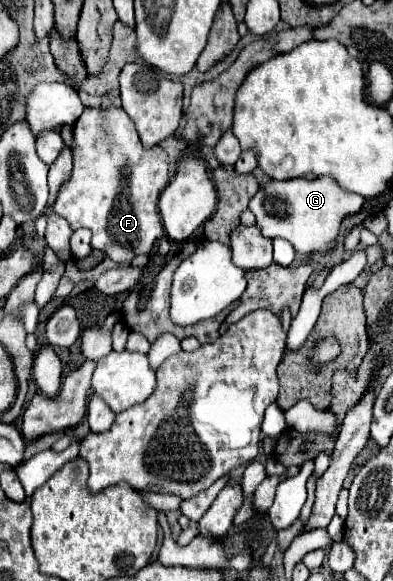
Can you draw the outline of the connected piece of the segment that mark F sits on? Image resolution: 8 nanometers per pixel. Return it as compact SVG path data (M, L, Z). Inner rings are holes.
M97 106L97 108L83 110L79 120L73 124L71 154L73 154L73 170L57 194L53 212L65 218L71 230L79 230L79 228L91 230L93 232L91 246L103 250L117 264L129 264L133 256L151 252L155 240L163 236L157 204L159 204L159 194L169 184L167 154L159 146L145 150L133 122L117 106L109 106L109 108Z

